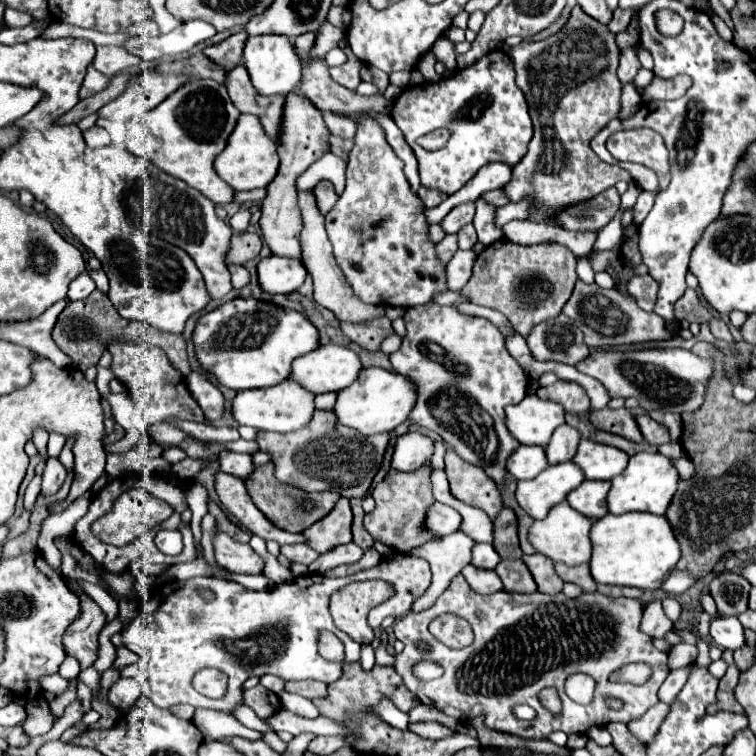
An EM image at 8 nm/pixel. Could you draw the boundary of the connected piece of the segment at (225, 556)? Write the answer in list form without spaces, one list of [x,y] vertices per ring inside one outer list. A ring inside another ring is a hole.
[[[219,530],[213,538],[213,548],[219,566],[237,574],[263,574],[263,560],[249,544],[241,544]]]

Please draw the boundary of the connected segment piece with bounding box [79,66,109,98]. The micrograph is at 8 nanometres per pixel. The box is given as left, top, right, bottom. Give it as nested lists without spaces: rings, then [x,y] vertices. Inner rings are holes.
[[[89,66],[89,68],[87,68],[87,76],[85,76],[85,80],[83,80],[83,86],[81,86],[81,90],[79,90],[79,98],[93,96],[93,94],[101,92],[103,86],[107,86],[107,84],[109,84],[109,78],[107,78],[105,74],[95,72],[95,68]]]

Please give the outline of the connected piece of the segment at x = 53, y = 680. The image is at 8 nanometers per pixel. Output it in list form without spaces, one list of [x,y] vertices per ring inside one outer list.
[[[59,674],[43,676],[43,678],[39,680],[39,684],[45,684],[45,690],[53,692],[55,696],[57,696],[57,694],[61,694],[63,690],[67,690],[67,680],[65,680],[65,678],[61,678]]]

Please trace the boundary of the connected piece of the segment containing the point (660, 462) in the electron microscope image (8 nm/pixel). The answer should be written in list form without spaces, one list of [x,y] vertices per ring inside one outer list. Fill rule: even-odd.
[[[637,452],[629,458],[629,466],[623,474],[611,480],[611,490],[607,496],[607,506],[611,514],[625,514],[625,512],[653,512],[665,514],[667,506],[677,492],[679,472],[673,466],[673,460],[659,454],[659,452]]]

